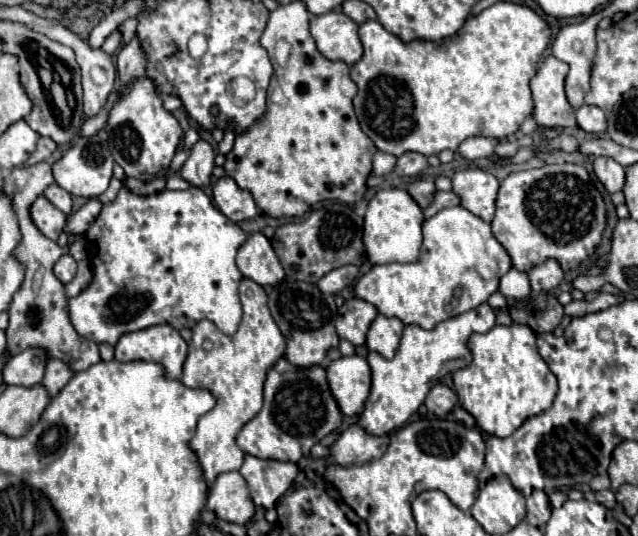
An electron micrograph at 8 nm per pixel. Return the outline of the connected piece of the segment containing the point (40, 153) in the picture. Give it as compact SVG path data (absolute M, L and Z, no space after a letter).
M41 137L39 139L39 143L37 143L37 149L31 153L31 157L29 157L29 161L25 163L25 165L35 165L35 163L39 163L39 161L43 161L43 159L47 159L51 153L53 153L53 149L55 149L57 145L55 145L55 141L49 141L47 137Z

